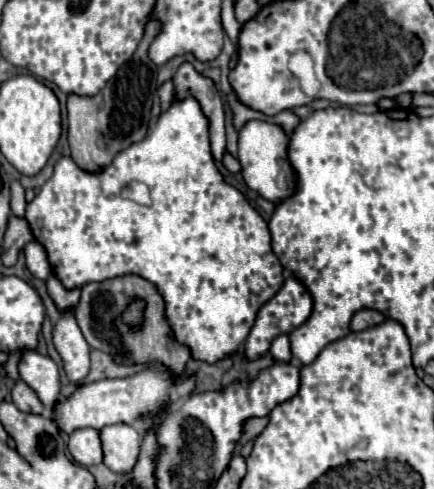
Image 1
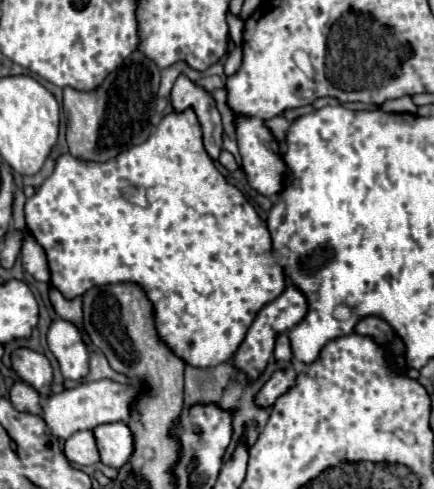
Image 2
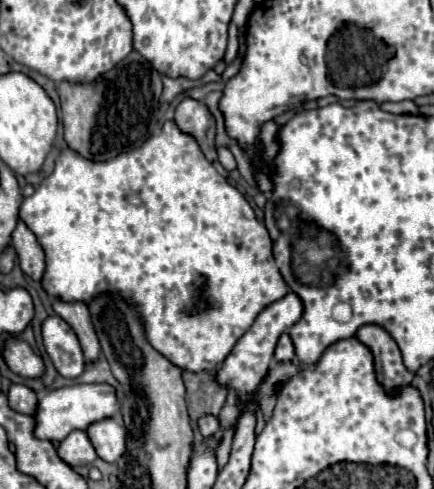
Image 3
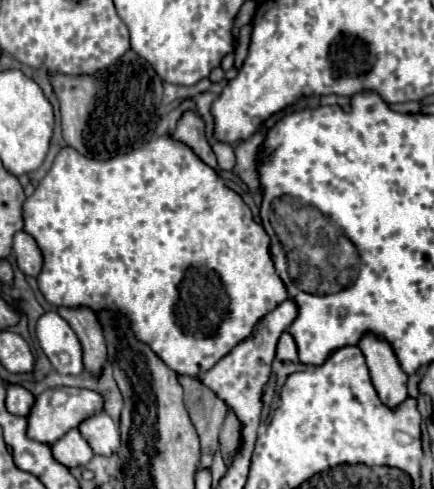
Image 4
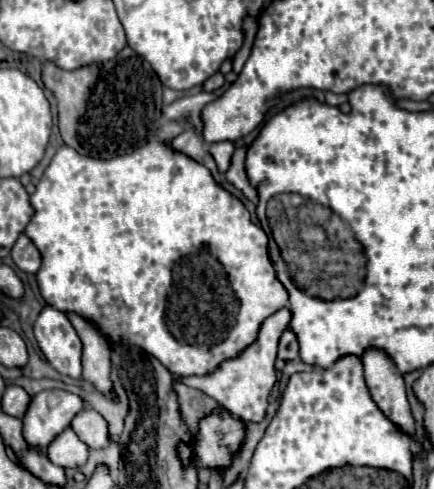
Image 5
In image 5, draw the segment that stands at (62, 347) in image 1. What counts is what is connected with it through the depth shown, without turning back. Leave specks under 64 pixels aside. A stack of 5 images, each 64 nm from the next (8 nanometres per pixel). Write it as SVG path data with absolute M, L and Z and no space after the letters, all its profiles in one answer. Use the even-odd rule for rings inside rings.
M46 304L34 322L34 336L54 370L74 380L80 378L82 342L64 312Z

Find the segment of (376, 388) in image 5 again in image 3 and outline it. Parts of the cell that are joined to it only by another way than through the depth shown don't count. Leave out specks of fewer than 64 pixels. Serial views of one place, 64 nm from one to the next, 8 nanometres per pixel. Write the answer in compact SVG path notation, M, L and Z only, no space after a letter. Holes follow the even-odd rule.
M362 326L356 332L356 338L370 348L374 356L374 372L380 380L380 386L390 394L396 396L404 386L412 382L412 372L406 370L402 364L400 350L390 334L380 326Z

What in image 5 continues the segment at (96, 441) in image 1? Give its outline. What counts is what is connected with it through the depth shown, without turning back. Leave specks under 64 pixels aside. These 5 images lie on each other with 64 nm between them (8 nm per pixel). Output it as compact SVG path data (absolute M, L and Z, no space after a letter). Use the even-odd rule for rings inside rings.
M66 428L46 448L46 456L56 466L80 468L86 462L86 458L88 458L88 446L72 432L72 428Z

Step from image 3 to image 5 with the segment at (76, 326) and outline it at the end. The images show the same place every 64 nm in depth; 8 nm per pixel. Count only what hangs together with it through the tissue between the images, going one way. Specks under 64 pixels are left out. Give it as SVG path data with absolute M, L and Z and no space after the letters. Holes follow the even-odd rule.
M68 314L72 326L76 328L84 350L82 350L82 378L90 382L100 394L104 394L110 400L118 400L114 392L114 384L110 380L112 372L112 360L110 360L110 346L106 338L100 334L100 330L84 320L78 314Z

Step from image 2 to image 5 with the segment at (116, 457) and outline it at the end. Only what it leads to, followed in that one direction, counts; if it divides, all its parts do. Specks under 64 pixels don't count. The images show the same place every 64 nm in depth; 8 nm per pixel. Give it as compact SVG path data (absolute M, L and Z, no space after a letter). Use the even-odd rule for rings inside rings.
M92 408L80 410L74 418L70 428L88 444L90 448L102 448L108 444L108 424L106 420Z

